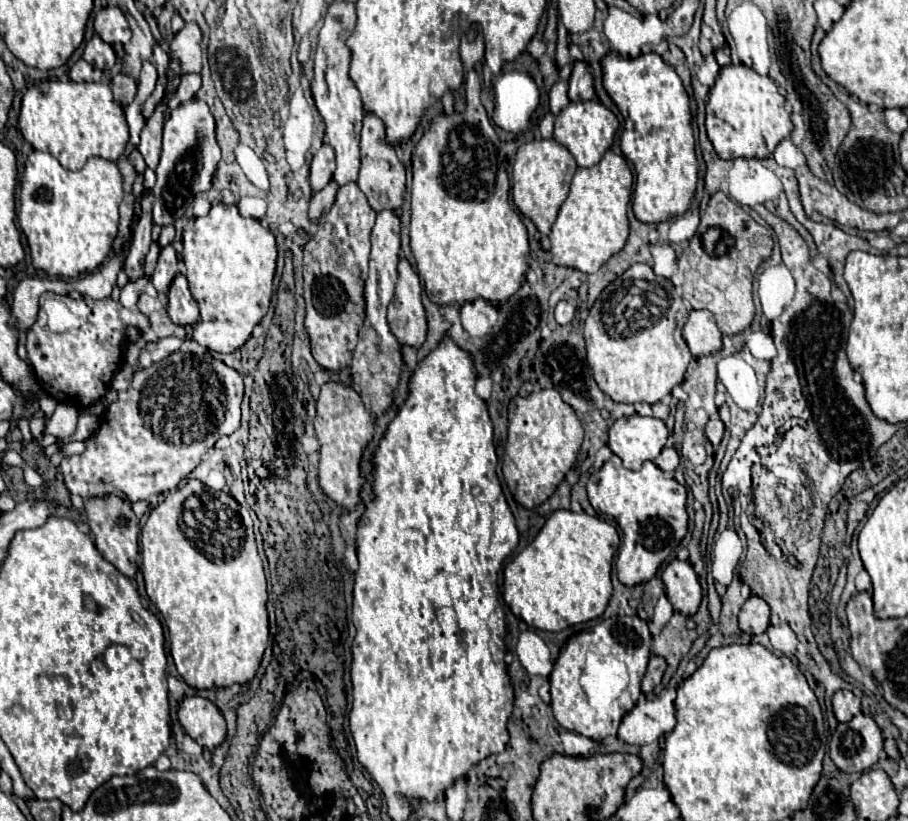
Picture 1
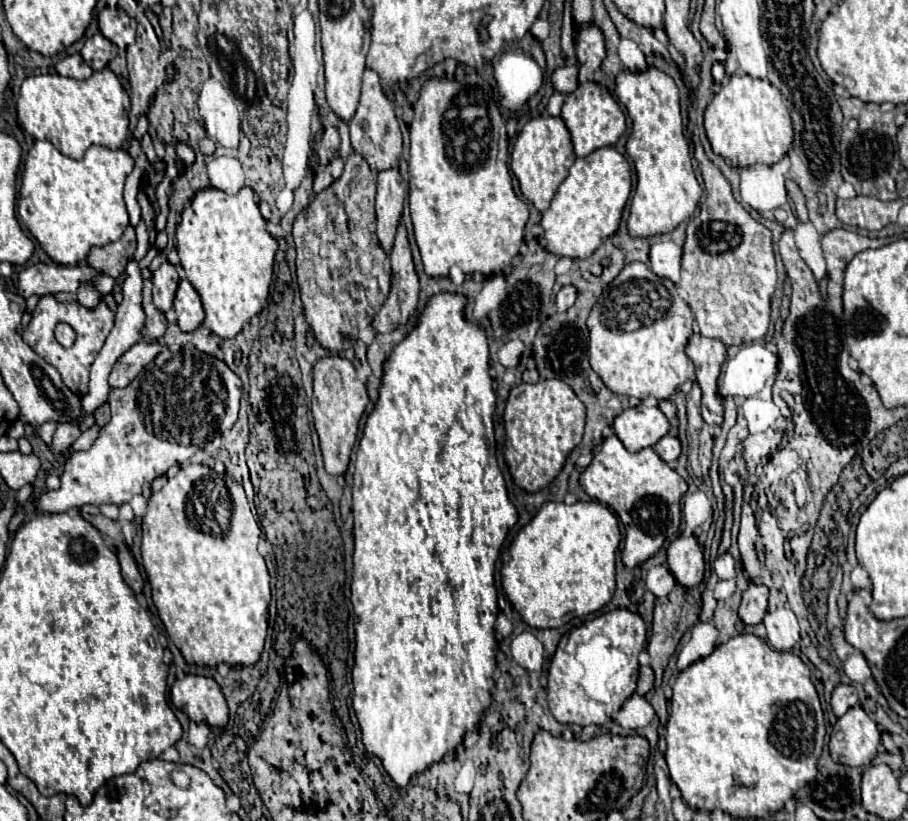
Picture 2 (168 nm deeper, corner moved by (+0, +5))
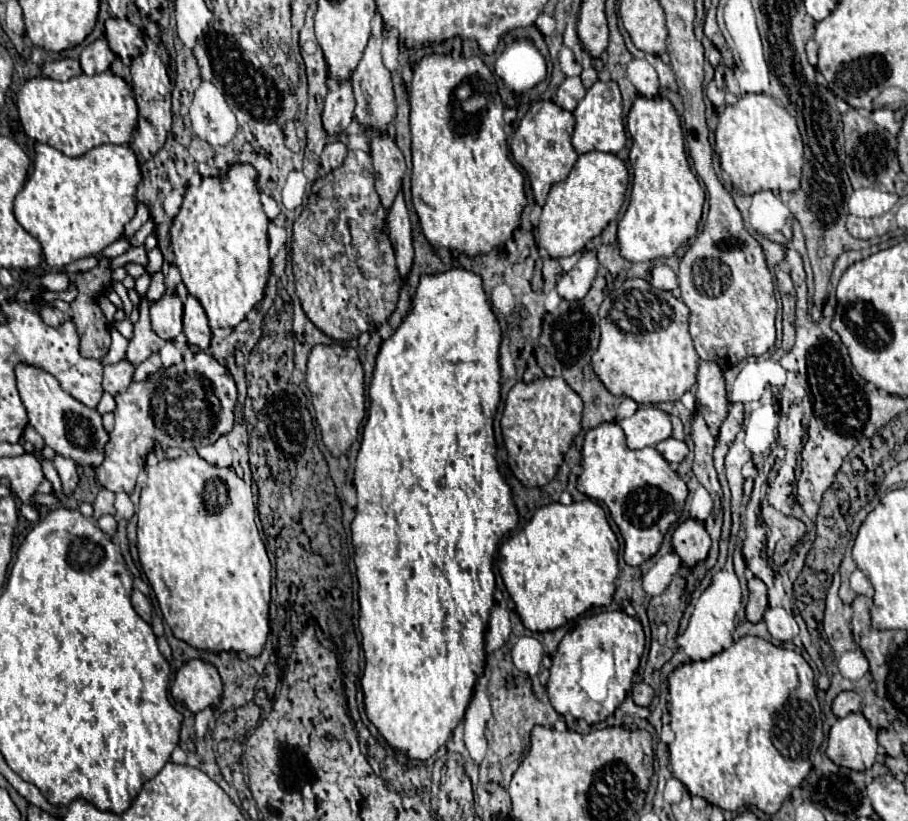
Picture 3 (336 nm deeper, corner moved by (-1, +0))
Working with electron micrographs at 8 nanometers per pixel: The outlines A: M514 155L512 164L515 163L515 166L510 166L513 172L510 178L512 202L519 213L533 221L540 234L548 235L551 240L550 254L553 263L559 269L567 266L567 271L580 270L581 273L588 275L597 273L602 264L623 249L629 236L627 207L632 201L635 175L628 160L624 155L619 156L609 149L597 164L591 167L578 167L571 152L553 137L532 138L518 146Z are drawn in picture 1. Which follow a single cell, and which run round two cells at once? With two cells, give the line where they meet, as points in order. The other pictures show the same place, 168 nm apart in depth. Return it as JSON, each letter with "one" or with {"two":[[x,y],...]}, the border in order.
{"A":{"two":[[577,166],[572,175],[568,192],[558,208],[558,213],[550,226],[548,235]]}}

